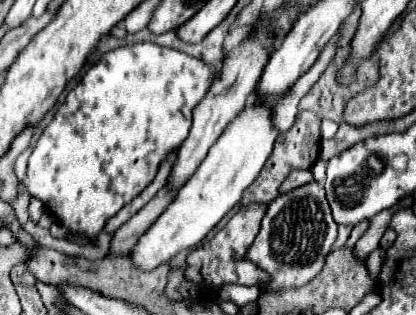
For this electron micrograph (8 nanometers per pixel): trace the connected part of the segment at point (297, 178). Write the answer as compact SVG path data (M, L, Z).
M291 171L289 177L281 183L279 193L285 195L285 193L289 193L291 189L297 189L297 187L301 187L301 185L307 185L309 181L313 181L311 171Z

